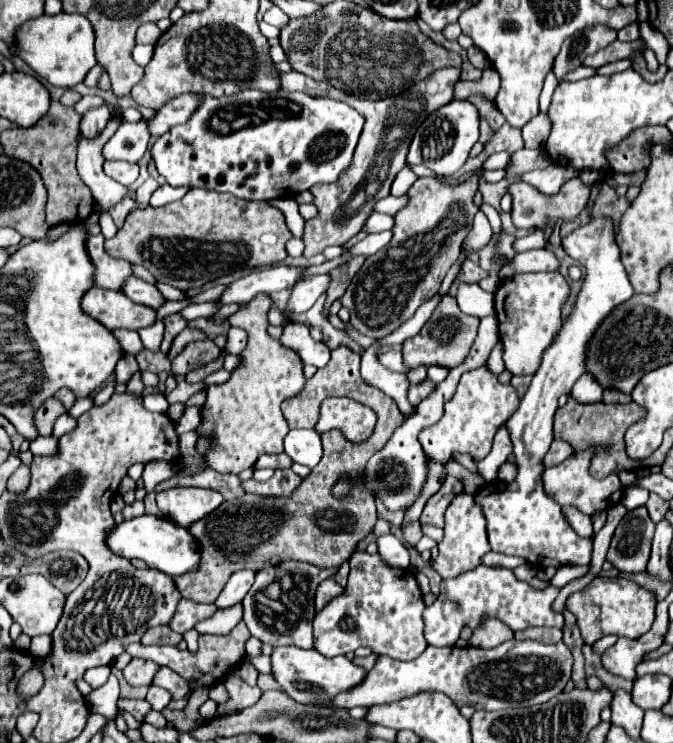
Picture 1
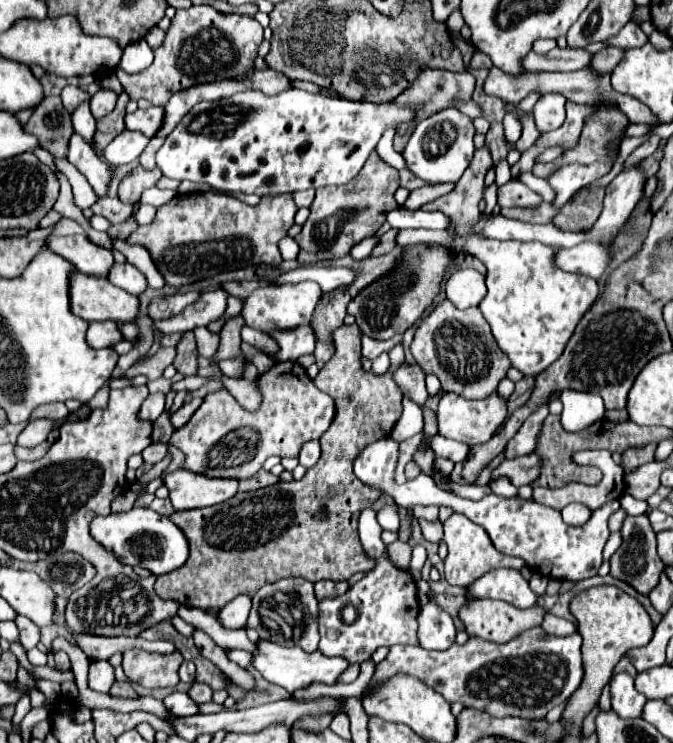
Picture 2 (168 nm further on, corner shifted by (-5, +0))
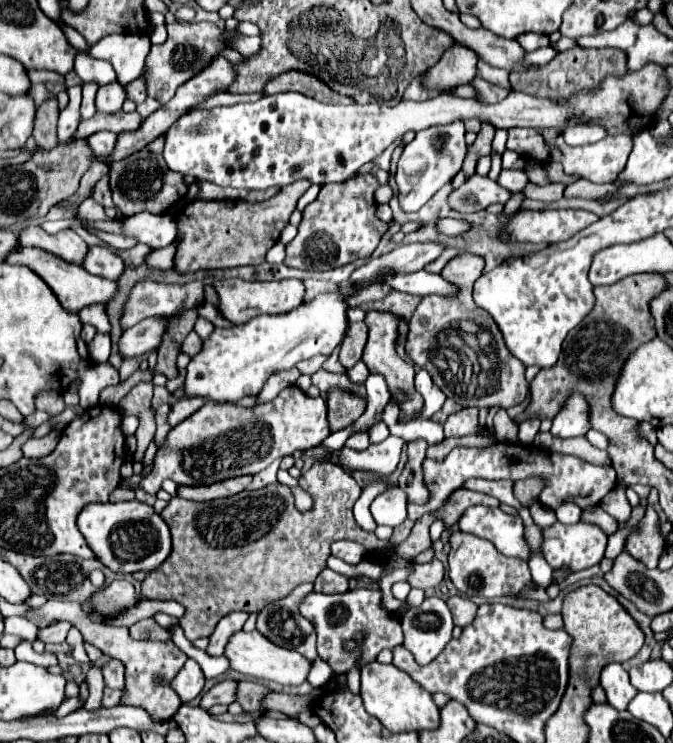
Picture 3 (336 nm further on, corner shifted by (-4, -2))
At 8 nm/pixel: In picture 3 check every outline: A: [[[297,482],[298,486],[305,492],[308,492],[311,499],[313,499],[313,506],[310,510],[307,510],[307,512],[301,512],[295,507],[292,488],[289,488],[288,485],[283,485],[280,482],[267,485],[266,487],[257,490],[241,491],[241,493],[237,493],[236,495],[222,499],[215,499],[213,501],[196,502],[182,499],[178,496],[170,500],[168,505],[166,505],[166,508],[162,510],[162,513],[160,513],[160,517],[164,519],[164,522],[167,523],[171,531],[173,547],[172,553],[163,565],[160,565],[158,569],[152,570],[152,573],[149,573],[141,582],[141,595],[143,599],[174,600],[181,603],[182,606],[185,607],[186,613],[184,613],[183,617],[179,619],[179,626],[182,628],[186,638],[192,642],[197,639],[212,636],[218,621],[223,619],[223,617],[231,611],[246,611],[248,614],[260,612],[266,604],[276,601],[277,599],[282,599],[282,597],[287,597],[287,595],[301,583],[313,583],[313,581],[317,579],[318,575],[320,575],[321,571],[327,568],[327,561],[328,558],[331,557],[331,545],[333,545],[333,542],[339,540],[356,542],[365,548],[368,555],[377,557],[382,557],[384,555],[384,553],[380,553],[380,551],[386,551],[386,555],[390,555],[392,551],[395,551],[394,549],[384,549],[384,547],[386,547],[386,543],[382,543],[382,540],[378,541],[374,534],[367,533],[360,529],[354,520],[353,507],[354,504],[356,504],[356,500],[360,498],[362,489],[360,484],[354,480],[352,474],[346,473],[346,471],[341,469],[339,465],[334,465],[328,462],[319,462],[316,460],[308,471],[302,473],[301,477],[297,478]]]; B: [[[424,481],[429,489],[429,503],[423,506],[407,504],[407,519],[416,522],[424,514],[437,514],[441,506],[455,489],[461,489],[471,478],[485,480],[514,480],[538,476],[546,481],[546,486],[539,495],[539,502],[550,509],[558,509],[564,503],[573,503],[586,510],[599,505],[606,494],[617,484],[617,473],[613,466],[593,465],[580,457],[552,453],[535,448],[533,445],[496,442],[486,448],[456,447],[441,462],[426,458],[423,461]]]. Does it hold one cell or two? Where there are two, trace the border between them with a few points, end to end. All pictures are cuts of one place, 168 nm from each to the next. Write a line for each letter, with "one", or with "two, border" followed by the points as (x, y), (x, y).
A: one
B: one

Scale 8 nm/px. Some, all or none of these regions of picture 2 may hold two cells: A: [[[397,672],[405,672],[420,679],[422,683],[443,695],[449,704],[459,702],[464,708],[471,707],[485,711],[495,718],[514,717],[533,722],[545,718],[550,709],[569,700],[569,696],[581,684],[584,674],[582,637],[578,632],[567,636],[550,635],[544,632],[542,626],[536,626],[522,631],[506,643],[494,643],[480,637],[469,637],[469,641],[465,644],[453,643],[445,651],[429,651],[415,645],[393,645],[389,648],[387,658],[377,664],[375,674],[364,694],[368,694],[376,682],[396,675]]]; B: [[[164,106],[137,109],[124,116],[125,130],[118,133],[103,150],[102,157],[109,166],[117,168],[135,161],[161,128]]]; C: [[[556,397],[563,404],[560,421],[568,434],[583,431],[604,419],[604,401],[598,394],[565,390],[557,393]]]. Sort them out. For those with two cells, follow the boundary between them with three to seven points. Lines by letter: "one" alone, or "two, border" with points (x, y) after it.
A: one
B: two, border (125, 130), (140, 131), (149, 139)
C: one

